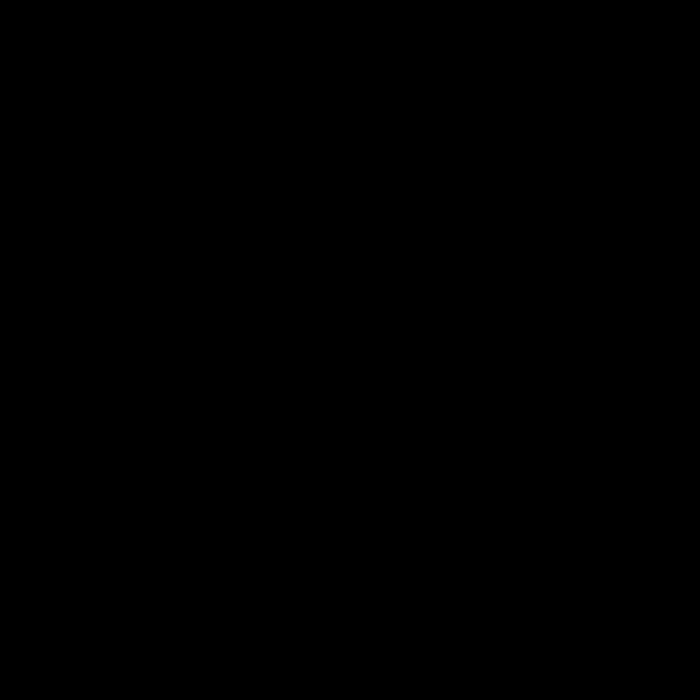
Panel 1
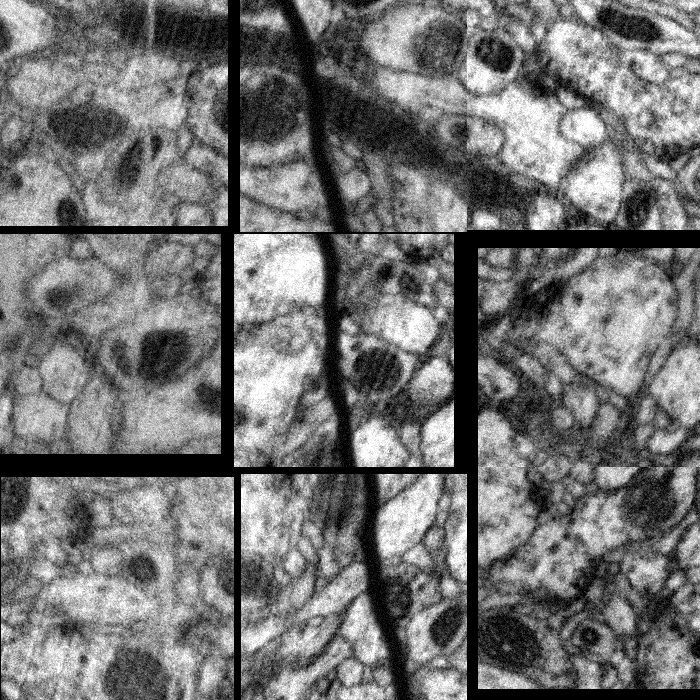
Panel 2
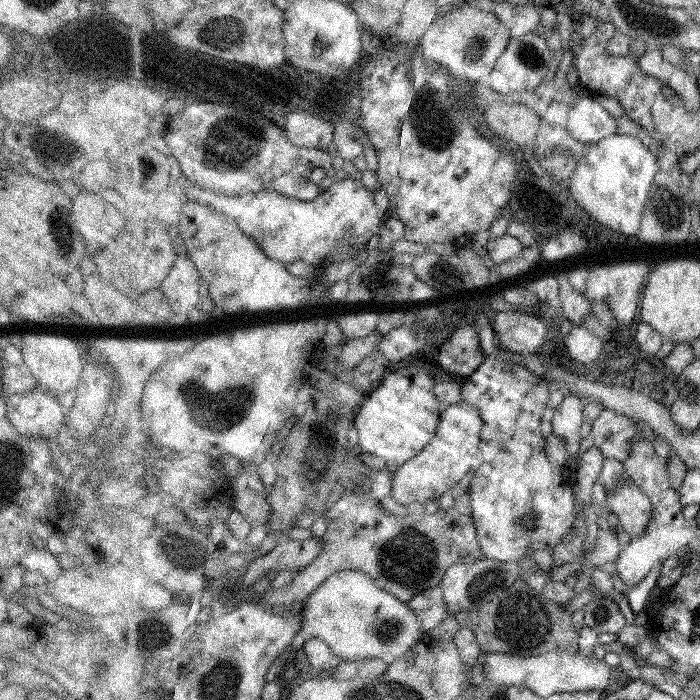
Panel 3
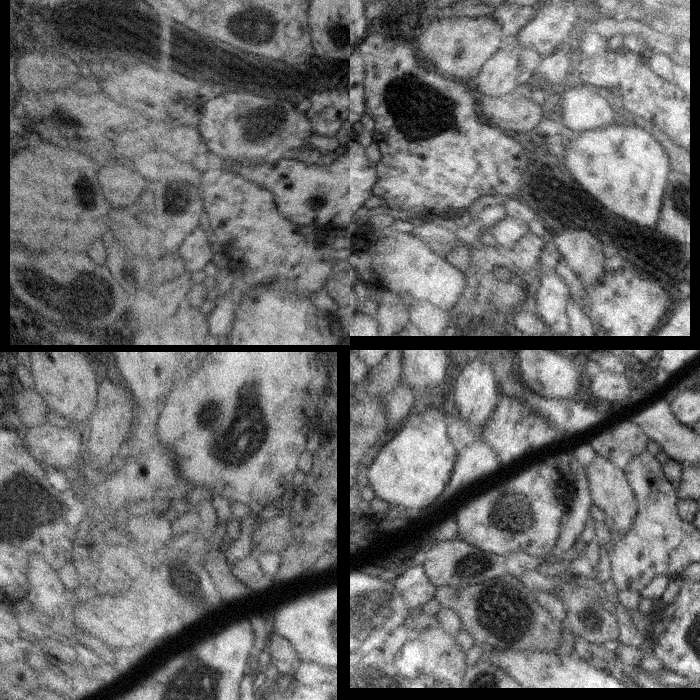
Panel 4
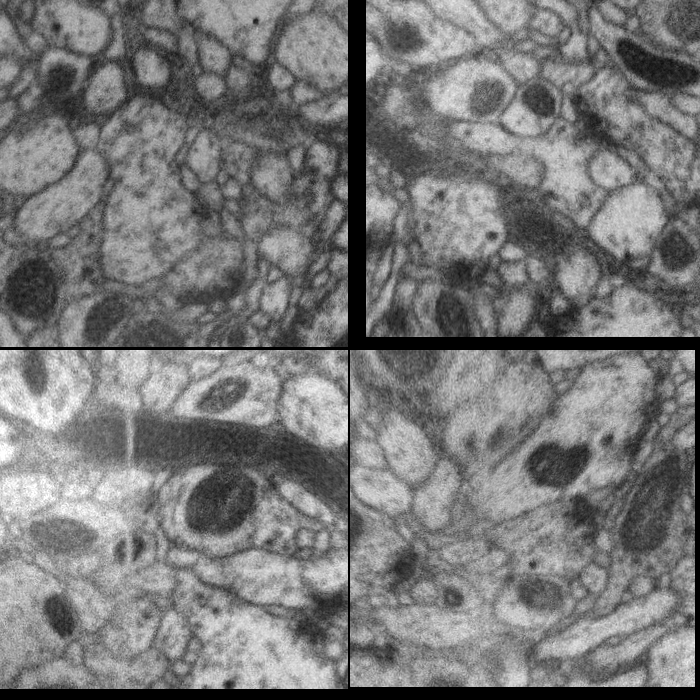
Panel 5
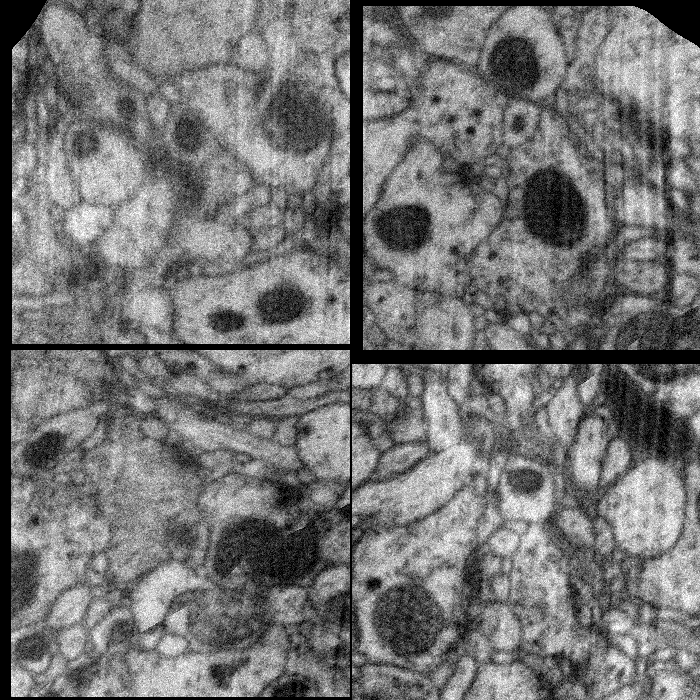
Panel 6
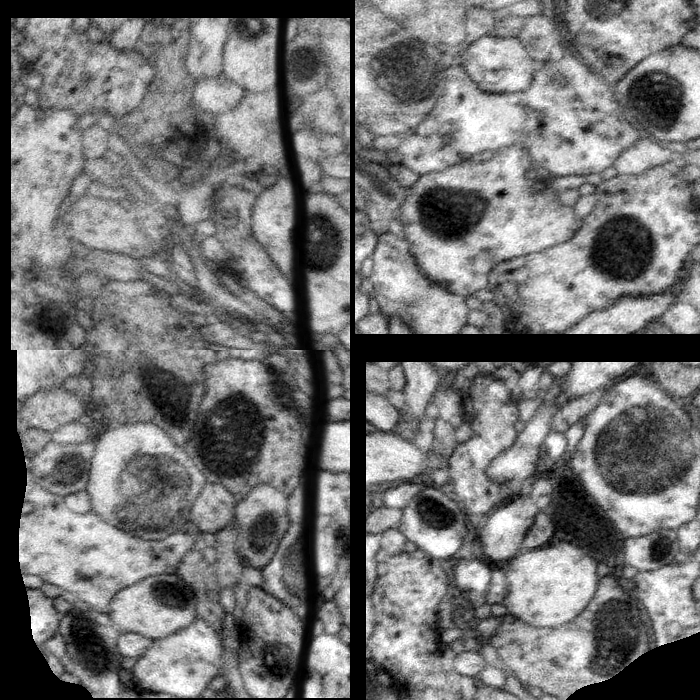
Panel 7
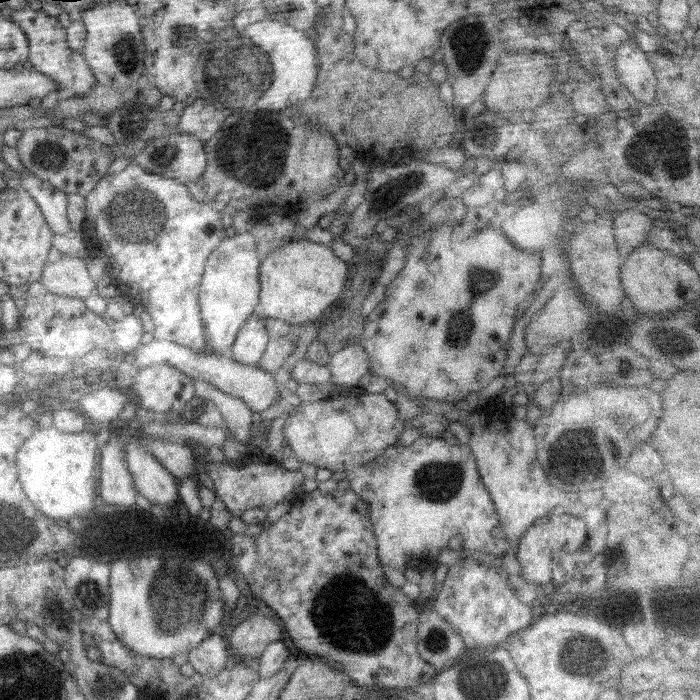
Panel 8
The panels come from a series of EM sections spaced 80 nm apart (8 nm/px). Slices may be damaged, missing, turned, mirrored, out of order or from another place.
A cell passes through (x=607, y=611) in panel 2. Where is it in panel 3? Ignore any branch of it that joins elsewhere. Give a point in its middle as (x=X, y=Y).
(x=670, y=534)

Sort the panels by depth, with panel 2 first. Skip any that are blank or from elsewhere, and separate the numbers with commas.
2, 5, 3, 4, 8, 6, 7

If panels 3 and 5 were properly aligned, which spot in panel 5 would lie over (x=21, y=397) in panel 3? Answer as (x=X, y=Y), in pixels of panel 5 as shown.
(x=363, y=467)

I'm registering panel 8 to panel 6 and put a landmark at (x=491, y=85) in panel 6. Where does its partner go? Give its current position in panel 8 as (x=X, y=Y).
(x=482, y=650)

